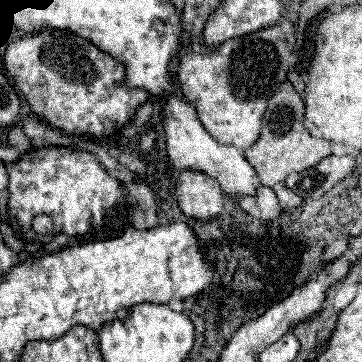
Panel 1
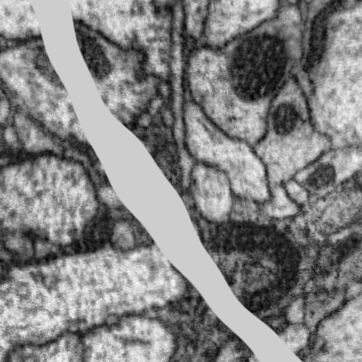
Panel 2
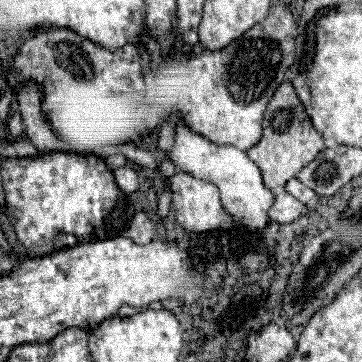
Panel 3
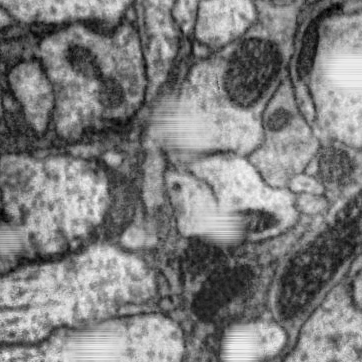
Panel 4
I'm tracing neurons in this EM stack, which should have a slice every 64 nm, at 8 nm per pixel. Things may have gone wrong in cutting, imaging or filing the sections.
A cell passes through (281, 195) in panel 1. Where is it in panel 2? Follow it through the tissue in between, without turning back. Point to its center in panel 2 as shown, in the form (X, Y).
(299, 195)

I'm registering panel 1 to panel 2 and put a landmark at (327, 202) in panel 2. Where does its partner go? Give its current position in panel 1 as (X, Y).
(324, 204)

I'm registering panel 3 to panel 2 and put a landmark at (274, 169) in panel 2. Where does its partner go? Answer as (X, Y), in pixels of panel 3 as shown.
(269, 172)

